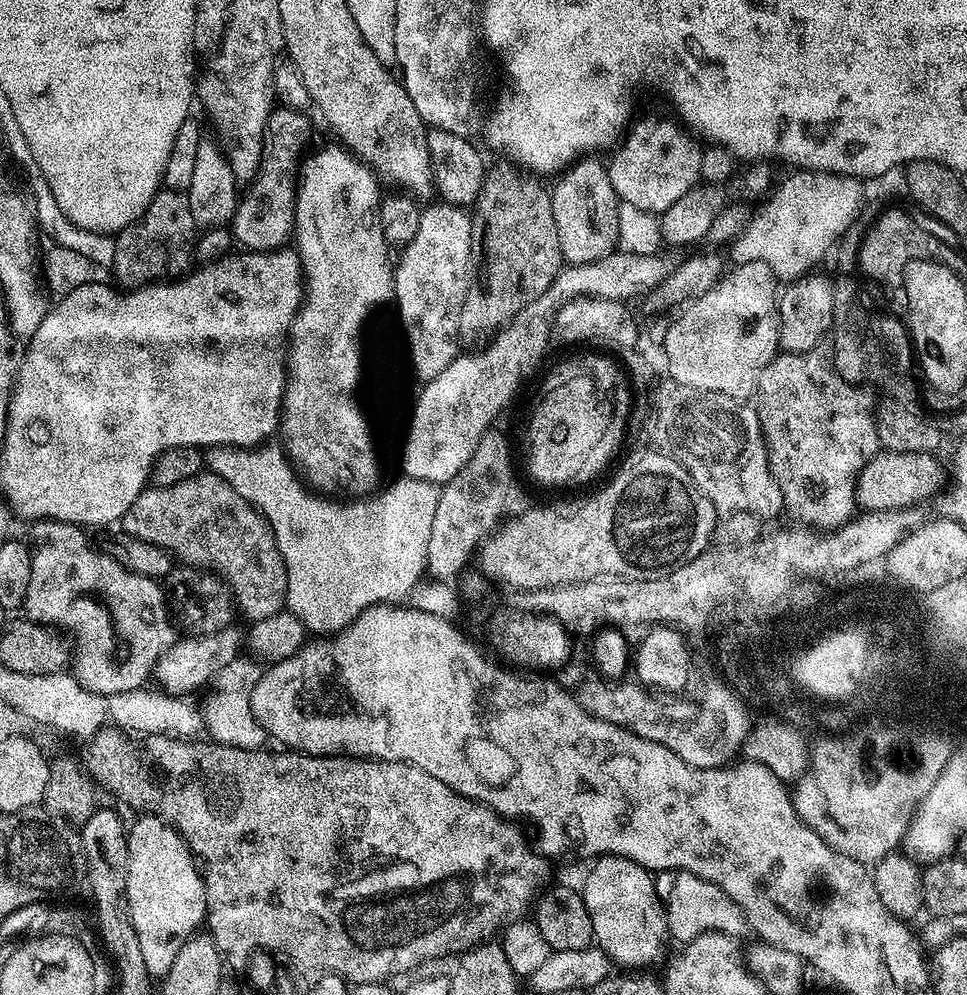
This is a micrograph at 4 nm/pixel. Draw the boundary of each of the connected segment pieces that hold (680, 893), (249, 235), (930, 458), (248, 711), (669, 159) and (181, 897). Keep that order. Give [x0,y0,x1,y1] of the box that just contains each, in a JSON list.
[[664,872,746,946],[230,152,301,252],[856,452,944,512],[202,658,266,750],[606,140,701,214],[126,814,208,978]]

